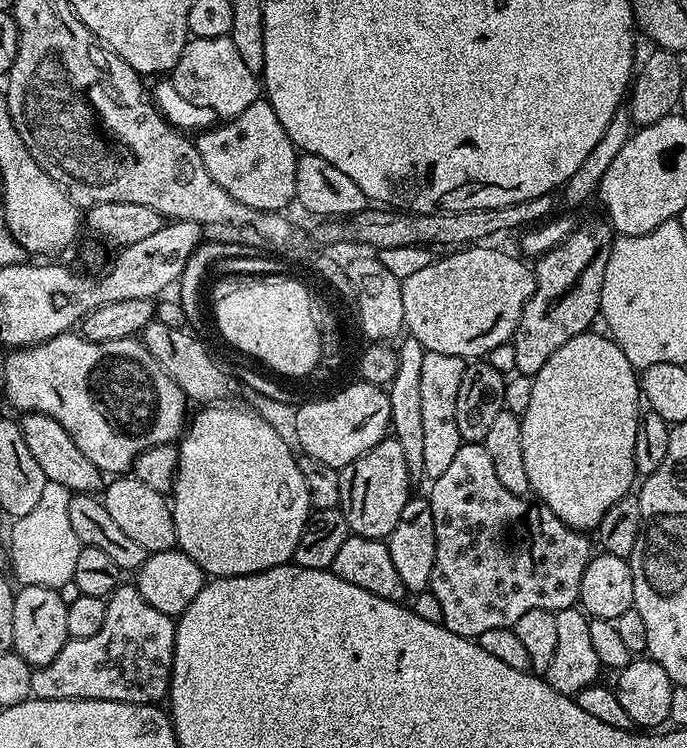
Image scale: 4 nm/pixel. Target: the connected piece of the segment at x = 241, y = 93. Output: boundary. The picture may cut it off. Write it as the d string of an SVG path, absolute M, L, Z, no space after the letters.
M231 36L222 38L192 38L184 45L176 67L170 73L176 92L188 104L196 108L209 108L220 118L242 114L246 106L261 99L262 84L257 73L246 70Z

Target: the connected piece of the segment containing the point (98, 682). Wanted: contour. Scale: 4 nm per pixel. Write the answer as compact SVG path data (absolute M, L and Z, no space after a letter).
M124 582L107 597L106 622L102 630L90 638L68 639L66 646L58 650L54 662L35 669L30 690L38 700L121 700L131 704L156 704L168 695L168 684L172 681L172 659L174 658L174 634L176 620L154 610L150 602L140 597L135 583Z

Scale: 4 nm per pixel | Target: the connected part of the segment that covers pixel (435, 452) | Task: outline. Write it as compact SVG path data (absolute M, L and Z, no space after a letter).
M425 352L422 358L422 434L426 437L426 454L422 458L424 476L437 480L449 467L454 454L462 443L458 434L458 422L454 418L454 406L458 403L458 386L462 382L465 360L454 354Z

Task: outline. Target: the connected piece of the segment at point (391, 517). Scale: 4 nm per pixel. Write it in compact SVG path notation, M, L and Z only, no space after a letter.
M385 438L378 442L378 446L374 446L366 454L362 454L354 462L341 468L339 509L344 513L349 533L362 538L387 541L389 534L394 530L394 526L398 526L398 522L402 518L402 506L406 506L406 502L410 498L408 483L410 483L410 477L406 458L402 458L402 446L398 446L395 438Z

